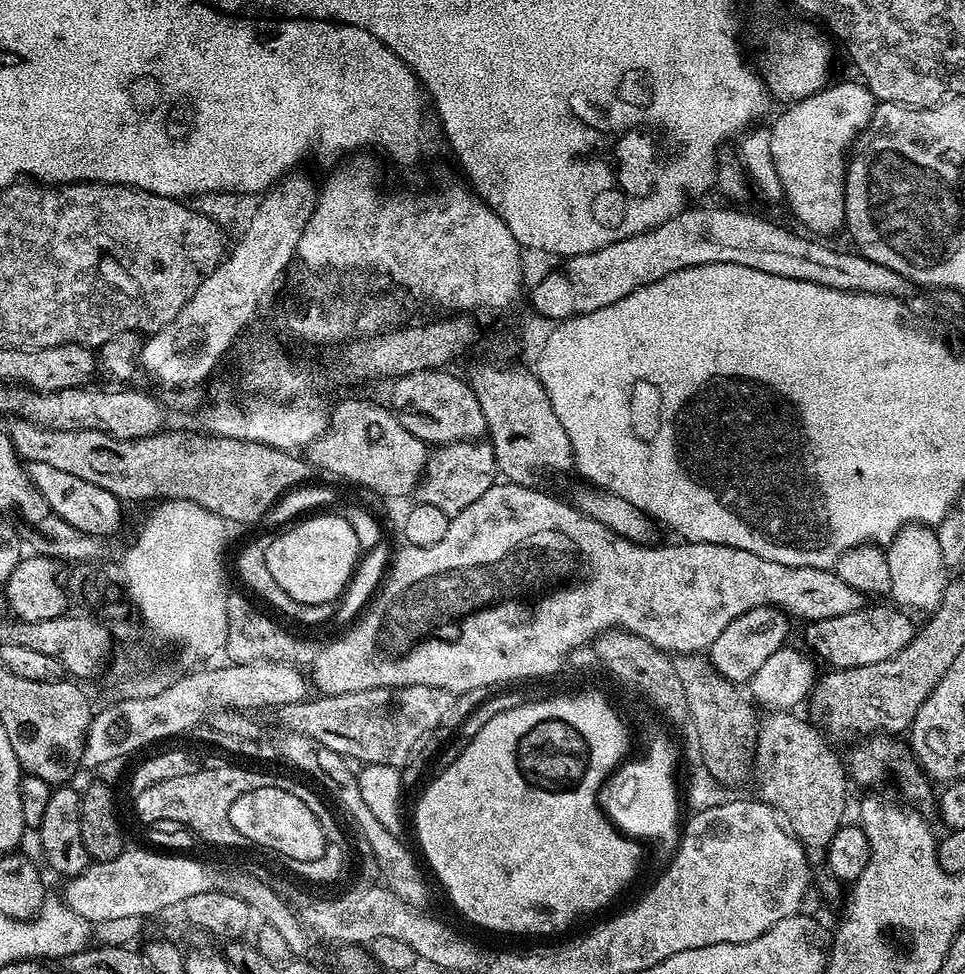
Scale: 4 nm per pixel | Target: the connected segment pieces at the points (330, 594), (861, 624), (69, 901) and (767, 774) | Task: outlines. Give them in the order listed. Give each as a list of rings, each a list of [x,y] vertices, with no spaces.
[[[312,514],[285,527],[279,533],[279,542],[269,551],[268,568],[276,575],[276,581],[292,592],[295,602],[302,604],[339,601],[362,556],[358,538],[343,514],[322,515],[326,514]]]
[[[865,606],[857,612],[842,614],[842,618],[809,623],[808,640],[813,650],[833,669],[874,666],[878,662],[893,660],[916,637],[918,628],[912,625],[913,617],[907,611],[895,606],[887,607]]]
[[[144,848],[125,850],[113,861],[89,863],[87,870],[82,874],[71,877],[62,893],[62,899],[74,914],[78,914],[89,925],[97,926],[102,923],[118,921],[139,921],[142,916],[152,916],[155,912],[164,912],[167,908],[183,905],[186,898],[193,894],[202,894],[202,890],[217,887],[216,876],[204,864],[191,860],[188,856],[167,856],[164,852],[147,852]]]
[[[773,711],[759,721],[754,785],[760,791],[757,792],[759,799],[783,817],[809,857],[823,861],[834,834],[846,820],[844,811],[848,808],[850,776],[845,761],[839,760],[825,737],[804,720],[792,712]]]

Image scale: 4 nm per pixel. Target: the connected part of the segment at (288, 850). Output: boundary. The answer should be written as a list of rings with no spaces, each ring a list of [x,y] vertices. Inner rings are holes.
[[[250,790],[249,795],[236,803],[233,820],[241,841],[249,840],[260,848],[269,848],[270,851],[285,856],[284,860],[288,862],[310,862],[311,859],[318,859],[326,847],[326,828],[319,824],[318,818],[311,813],[306,802],[286,790]]]

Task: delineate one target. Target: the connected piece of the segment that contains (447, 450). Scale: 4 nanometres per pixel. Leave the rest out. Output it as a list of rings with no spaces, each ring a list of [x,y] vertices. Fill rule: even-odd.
[[[463,440],[457,444],[441,444],[429,455],[428,467],[414,496],[421,504],[438,506],[438,510],[451,518],[466,510],[472,502],[478,502],[478,498],[496,483],[498,469],[491,443]]]

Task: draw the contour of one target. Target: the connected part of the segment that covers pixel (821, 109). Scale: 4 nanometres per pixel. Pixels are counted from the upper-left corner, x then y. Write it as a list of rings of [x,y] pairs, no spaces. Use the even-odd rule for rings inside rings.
[[[853,80],[833,83],[805,100],[789,103],[785,107],[788,109],[773,122],[768,136],[766,152],[780,179],[783,199],[788,199],[793,214],[809,228],[807,231],[820,238],[829,238],[845,227],[842,173],[850,145],[864,131],[878,103],[866,85]]]

